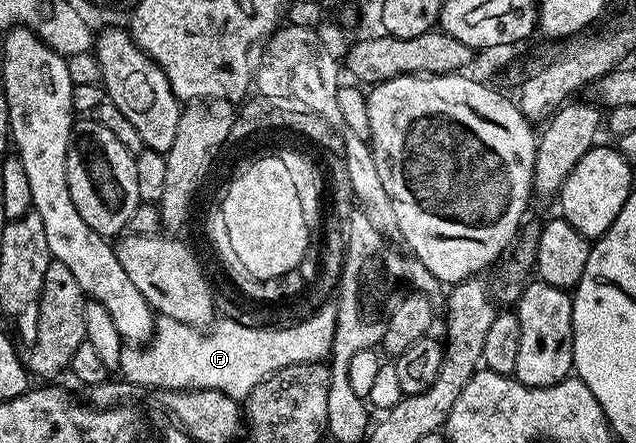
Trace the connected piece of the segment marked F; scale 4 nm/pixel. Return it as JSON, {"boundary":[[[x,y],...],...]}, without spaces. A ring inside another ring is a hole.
{"boundary":[[[329,301],[308,316],[309,319],[301,318],[288,328],[248,328],[236,320],[221,318],[205,331],[160,317],[143,349],[126,349],[122,353],[118,371],[124,381],[145,389],[153,387],[159,393],[221,391],[231,399],[244,401],[264,378],[278,369],[329,358],[328,350],[333,350],[336,332],[336,303]]]}

